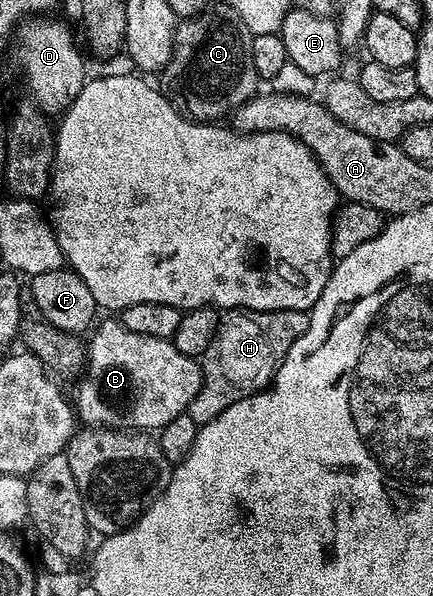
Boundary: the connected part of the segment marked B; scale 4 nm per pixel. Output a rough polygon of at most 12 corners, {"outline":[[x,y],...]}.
{"outline":[[115,317],[94,328],[73,407],[158,433],[201,389],[198,358]]}

